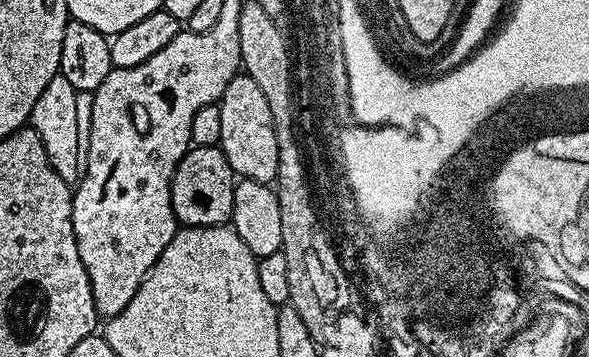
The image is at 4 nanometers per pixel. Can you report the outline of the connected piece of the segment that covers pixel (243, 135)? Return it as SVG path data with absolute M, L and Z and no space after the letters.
M238 72L231 84L227 84L219 105L223 116L223 132L219 145L227 156L227 164L232 168L234 175L241 180L276 183L279 168L277 130L273 127L267 96L263 96L259 84L255 84L255 80L251 80L249 74Z

